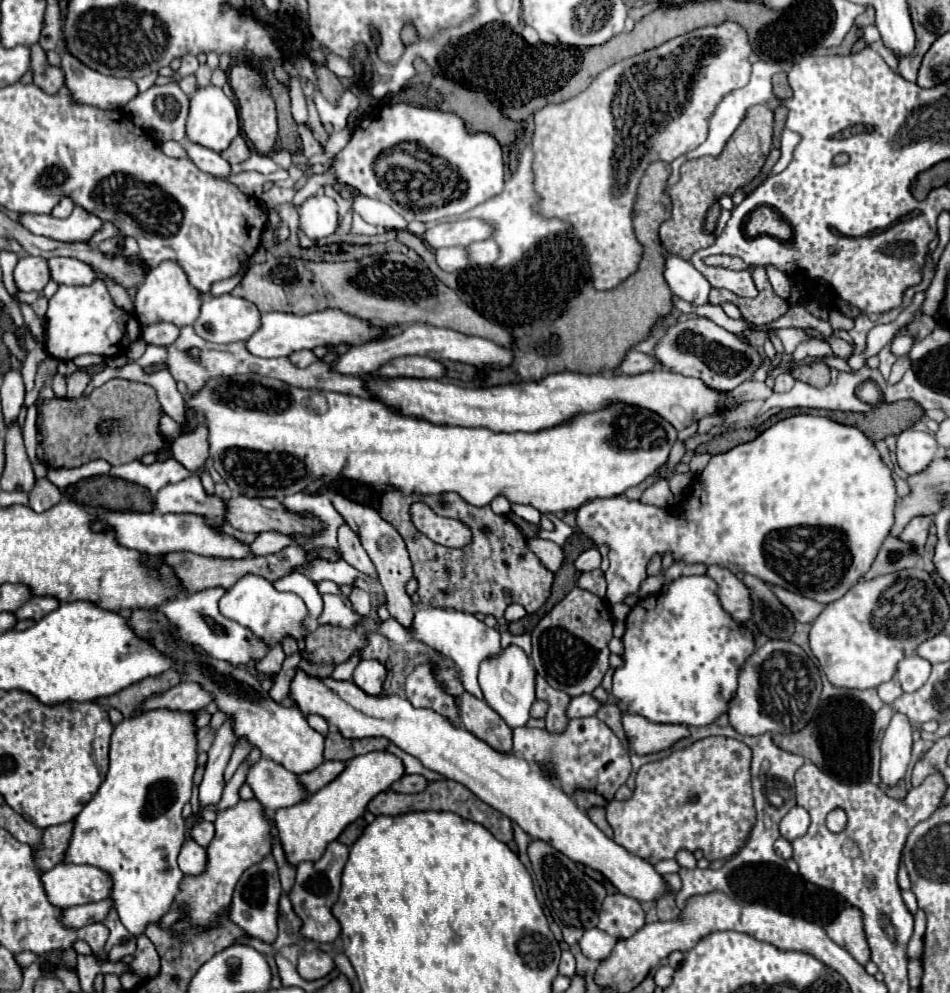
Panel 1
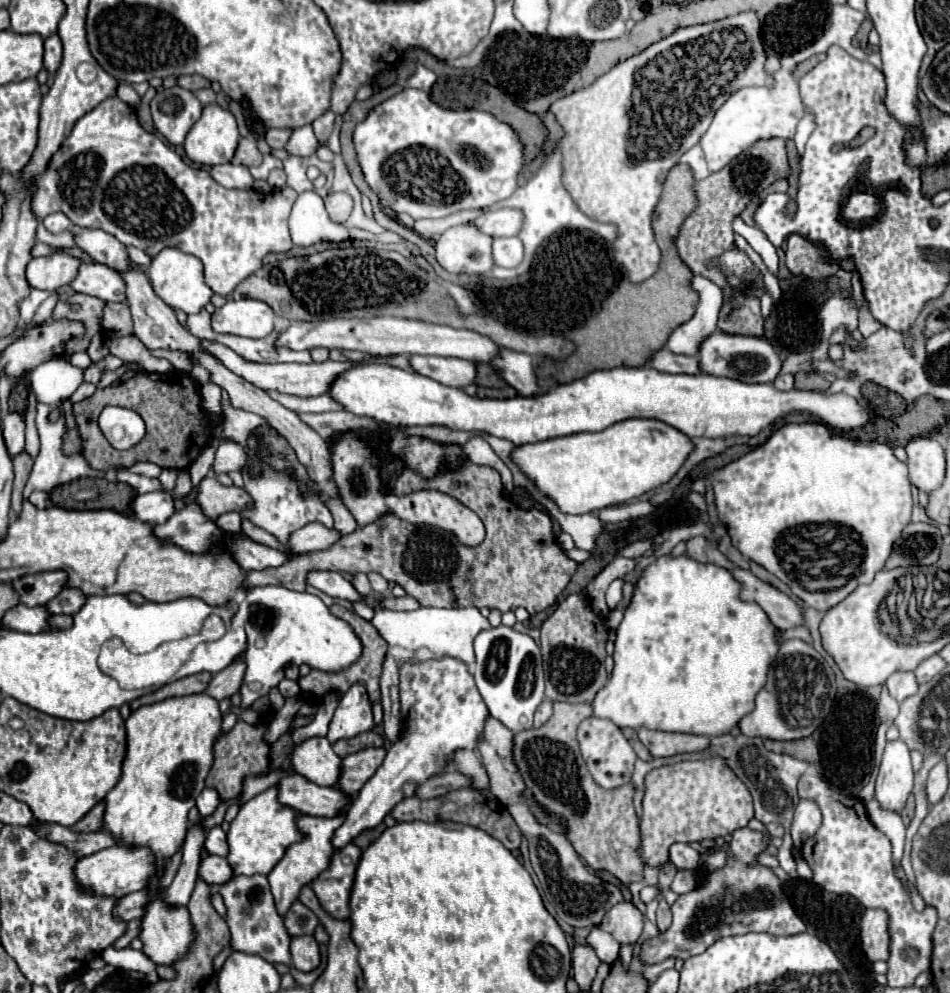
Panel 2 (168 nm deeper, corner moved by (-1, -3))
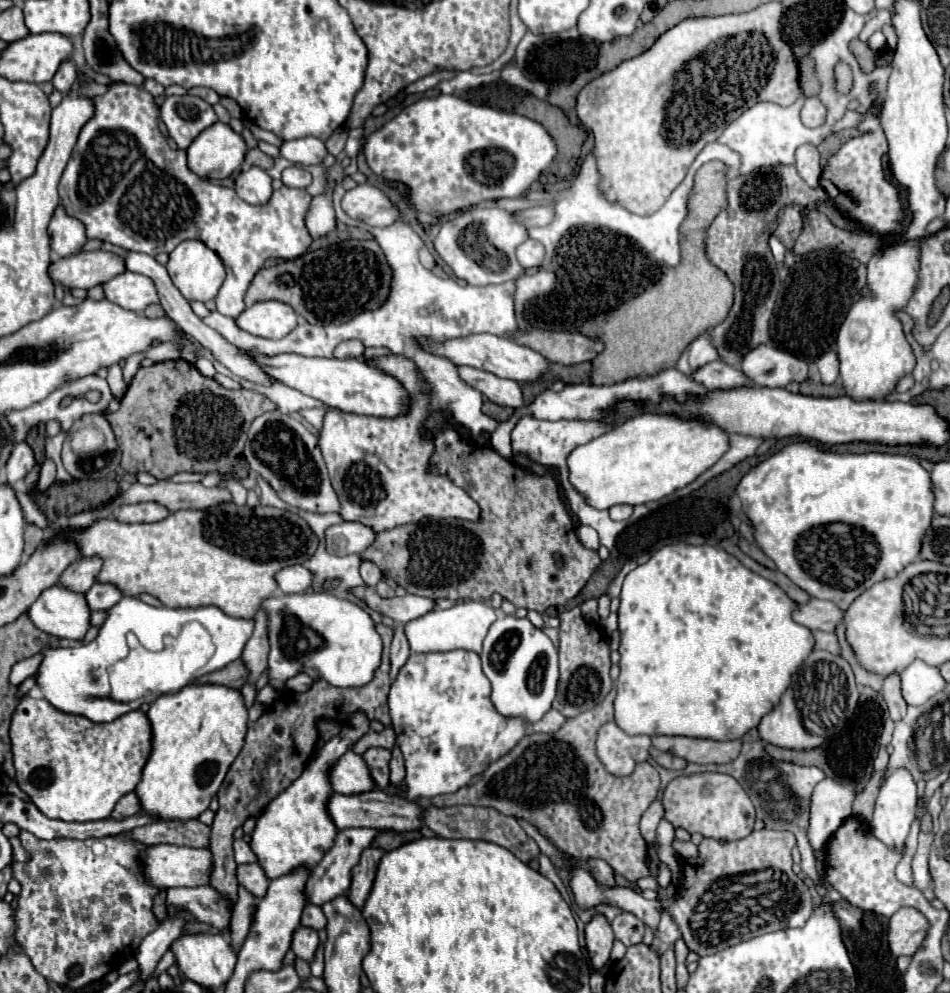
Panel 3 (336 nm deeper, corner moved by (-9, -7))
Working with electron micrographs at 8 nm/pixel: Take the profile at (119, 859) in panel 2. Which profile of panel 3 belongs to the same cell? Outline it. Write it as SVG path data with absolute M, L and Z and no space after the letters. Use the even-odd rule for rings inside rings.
M158 844L142 854L146 880L158 888L204 886L210 882L212 856L208 848Z

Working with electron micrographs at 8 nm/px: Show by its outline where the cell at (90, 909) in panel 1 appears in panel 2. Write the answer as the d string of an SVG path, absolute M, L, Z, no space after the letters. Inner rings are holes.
M140 890L140 892L134 892L130 896L122 896L116 900L114 908L112 908L112 914L122 920L122 922L130 922L130 920L136 920L142 916L144 912L144 904L150 900L148 896L148 890Z

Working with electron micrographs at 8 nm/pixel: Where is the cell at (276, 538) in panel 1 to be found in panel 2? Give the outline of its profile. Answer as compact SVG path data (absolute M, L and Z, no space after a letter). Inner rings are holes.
M312 522L312 524L300 528L298 532L294 532L294 536L290 536L288 548L290 548L292 554L324 550L324 548L332 546L338 538L340 538L340 534L334 528L328 530L326 526L322 526L318 522Z

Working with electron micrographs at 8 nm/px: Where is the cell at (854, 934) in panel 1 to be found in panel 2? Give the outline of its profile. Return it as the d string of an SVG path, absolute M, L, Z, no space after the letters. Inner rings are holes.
M866 910L860 918L860 946L866 960L886 960L888 944L888 914L884 910Z

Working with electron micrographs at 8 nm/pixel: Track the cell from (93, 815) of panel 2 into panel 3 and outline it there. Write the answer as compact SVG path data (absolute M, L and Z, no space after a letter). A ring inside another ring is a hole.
M130 792L130 794L126 794L124 798L118 800L118 804L116 804L114 812L112 812L112 818L120 820L120 818L128 818L128 816L132 816L136 812L140 812L140 800L138 800L136 792Z

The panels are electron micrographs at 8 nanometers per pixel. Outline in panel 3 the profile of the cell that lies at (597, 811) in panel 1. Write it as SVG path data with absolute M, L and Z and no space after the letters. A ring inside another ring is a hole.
M612 690L606 700L598 706L594 706L588 712L582 712L576 718L570 718L558 732L554 734L536 734L530 732L526 734L520 744L490 764L482 776L476 776L470 786L460 788L454 794L444 794L444 796L434 796L430 802L434 806L486 806L494 808L504 816L514 816L520 818L528 824L532 824L550 844L554 844L560 852L572 856L572 858L600 858L606 860L616 874L624 876L630 882L636 882L642 876L648 876L648 864L646 864L646 842L640 836L638 822L646 808L652 804L652 800L658 794L660 788L660 776L654 766L648 762L640 762L630 776L610 776L606 772L604 764L596 756L596 734L598 728L606 722L614 720L614 696L616 692Z

